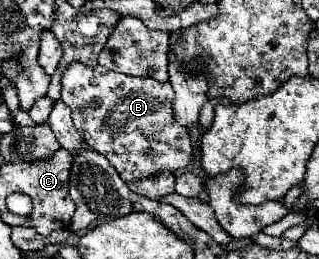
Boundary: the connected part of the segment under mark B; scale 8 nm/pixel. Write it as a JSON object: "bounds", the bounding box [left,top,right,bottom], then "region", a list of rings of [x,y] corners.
{"bounds":[61,62,191,182],"region":[[[73,62],[65,68],[61,76],[61,100],[71,108],[73,124],[83,134],[83,138],[101,152],[111,166],[119,172],[125,182],[139,182],[153,178],[155,174],[169,170],[179,174],[191,160],[191,136],[189,130],[181,130],[173,122],[173,86],[169,82],[155,82],[149,78],[133,78],[119,72],[111,72],[103,66],[85,66]]]}

